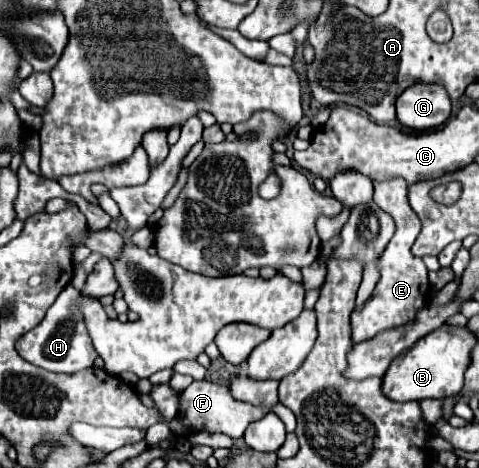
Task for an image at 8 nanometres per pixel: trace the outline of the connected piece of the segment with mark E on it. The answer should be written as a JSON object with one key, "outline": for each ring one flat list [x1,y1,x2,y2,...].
{"outline":[[392,178,392,180,374,182,374,202,394,218,396,232,380,256,380,282,376,284,378,292,374,296,370,296,370,300,360,310,354,310,350,316,352,342,370,340,382,330,402,326,402,324,414,320,416,312,426,304,426,296,430,294,428,270,426,270,424,262,420,258,412,256,412,252,410,252,416,236,420,234,420,218,416,216,416,212,412,210,410,202,408,202,406,180]]}

